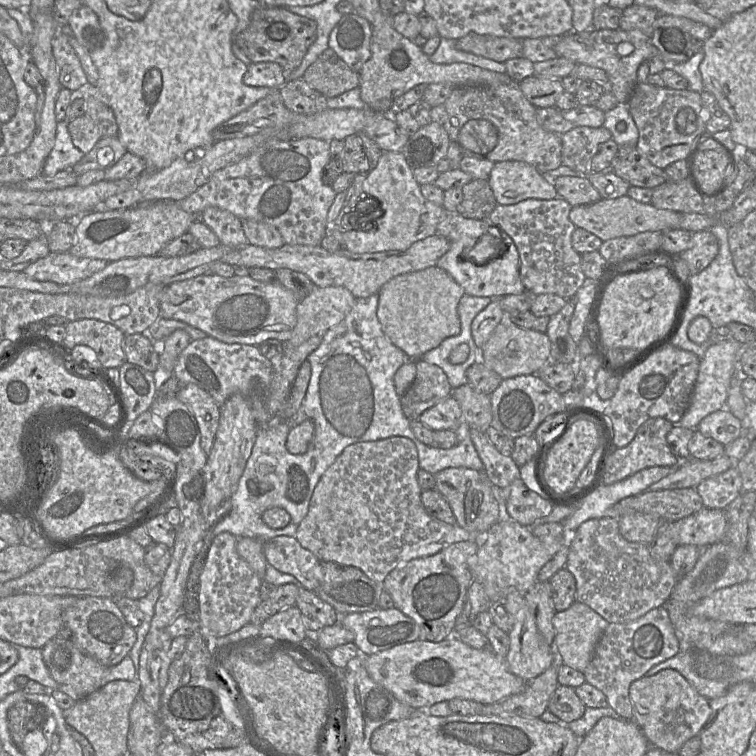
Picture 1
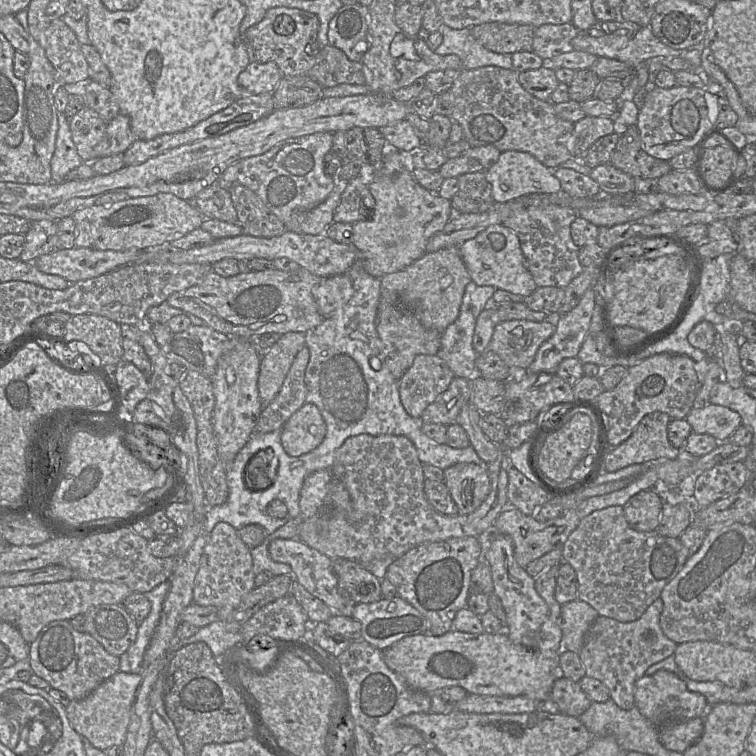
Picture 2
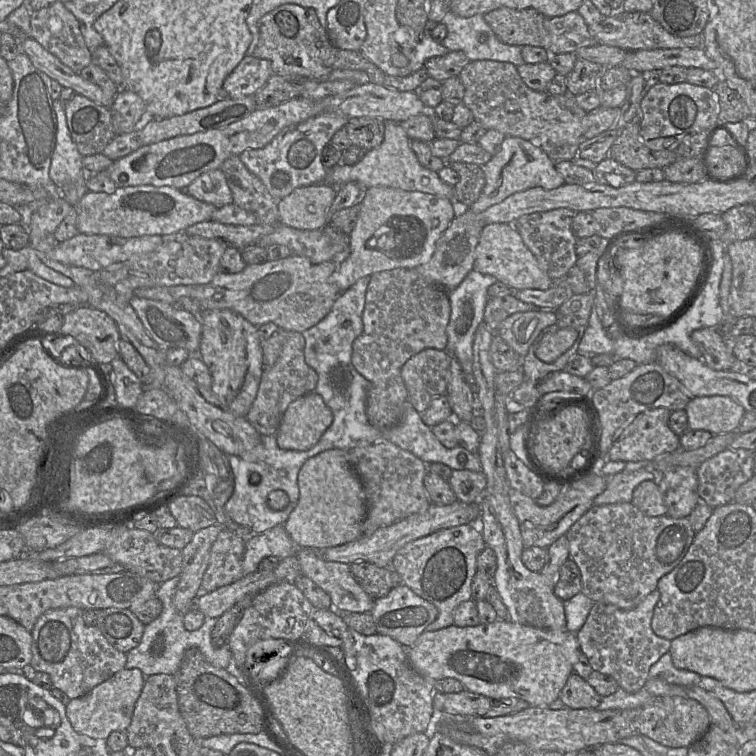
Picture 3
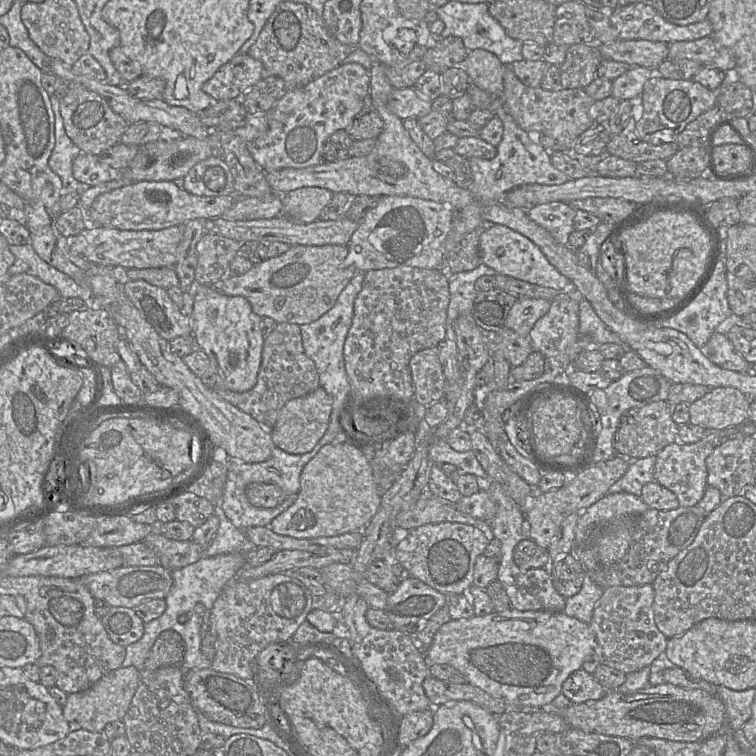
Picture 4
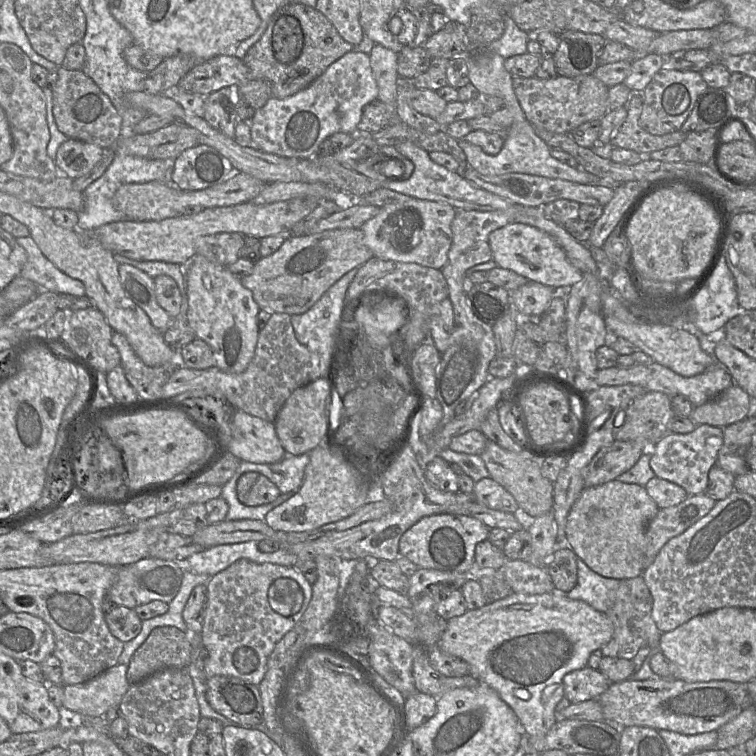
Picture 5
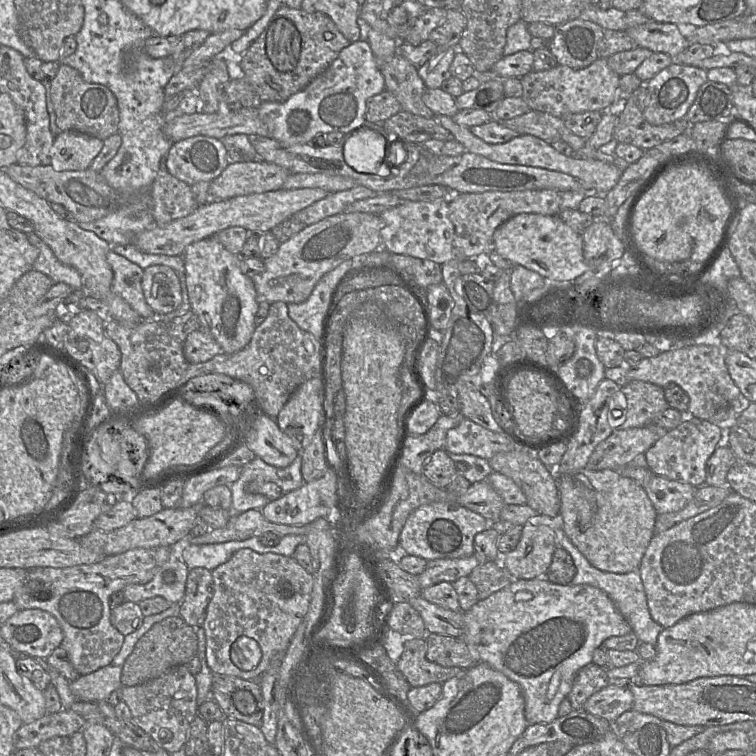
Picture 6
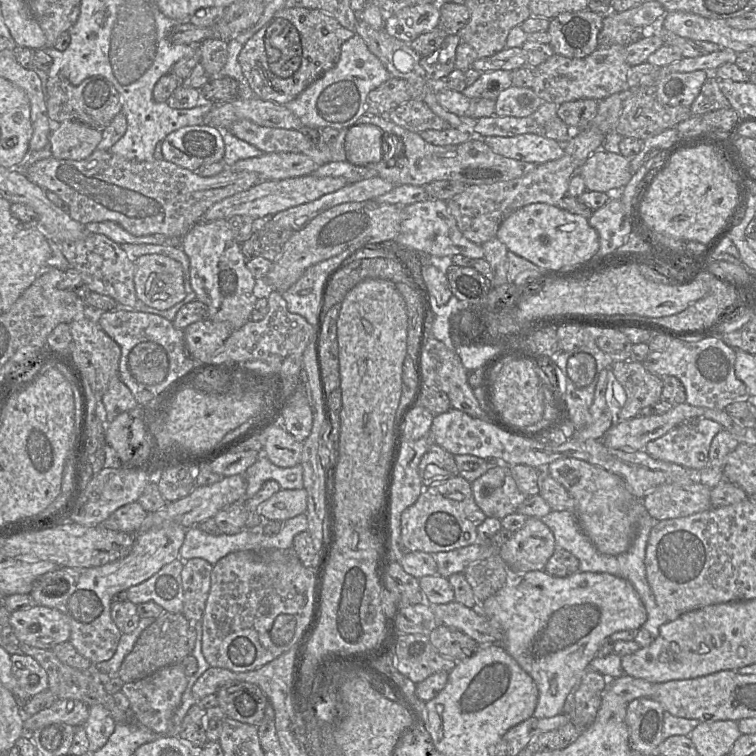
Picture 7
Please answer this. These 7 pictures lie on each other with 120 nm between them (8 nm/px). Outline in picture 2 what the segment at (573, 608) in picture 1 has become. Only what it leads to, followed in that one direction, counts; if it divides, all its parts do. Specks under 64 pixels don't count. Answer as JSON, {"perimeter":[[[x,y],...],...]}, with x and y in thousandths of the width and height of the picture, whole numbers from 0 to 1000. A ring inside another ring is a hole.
{"perimeter":[[[765,791],[743,800],[741,816],[743,861],[766,865],[774,839],[791,815],[784,803]]]}

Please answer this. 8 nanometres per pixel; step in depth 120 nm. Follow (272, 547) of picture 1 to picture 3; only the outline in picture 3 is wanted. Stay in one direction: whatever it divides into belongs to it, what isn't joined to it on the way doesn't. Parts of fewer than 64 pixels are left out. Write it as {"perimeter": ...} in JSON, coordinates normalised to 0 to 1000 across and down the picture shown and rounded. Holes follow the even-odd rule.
{"perimeter":[[[397,725],[392,737],[397,746],[397,758],[410,765],[434,784],[439,802],[442,802],[443,812],[451,815],[452,810],[491,810],[497,792],[491,791],[472,771],[463,755],[463,747],[442,742],[430,742],[413,725]]]}

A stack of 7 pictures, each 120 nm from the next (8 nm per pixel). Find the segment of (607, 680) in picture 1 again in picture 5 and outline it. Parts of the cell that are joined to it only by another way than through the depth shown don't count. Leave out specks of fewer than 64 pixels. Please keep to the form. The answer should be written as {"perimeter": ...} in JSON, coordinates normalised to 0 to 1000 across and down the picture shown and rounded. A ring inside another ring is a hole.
{"perimeter":[[[849,761],[821,766],[813,783],[813,794],[800,811],[811,824],[812,837],[808,847],[795,861],[799,868],[836,873],[847,857],[869,857],[876,836],[862,817],[864,791]]]}

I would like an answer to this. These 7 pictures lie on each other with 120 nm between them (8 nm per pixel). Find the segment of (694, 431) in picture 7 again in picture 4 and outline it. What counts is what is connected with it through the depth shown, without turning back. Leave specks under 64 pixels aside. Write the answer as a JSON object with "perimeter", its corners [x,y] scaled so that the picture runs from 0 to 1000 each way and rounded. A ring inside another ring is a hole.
{"perimeter":[[[939,573],[921,586],[903,587],[897,582],[882,589],[866,603],[865,636],[890,651],[898,663],[898,669],[922,668],[935,644],[934,607],[952,586],[948,573]]]}

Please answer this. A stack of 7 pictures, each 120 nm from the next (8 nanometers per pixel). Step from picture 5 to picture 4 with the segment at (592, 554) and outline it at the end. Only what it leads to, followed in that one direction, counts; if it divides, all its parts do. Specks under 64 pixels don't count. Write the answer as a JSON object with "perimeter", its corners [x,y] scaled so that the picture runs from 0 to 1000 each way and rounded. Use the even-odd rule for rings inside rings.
{"perimeter":[[[828,651],[802,653],[766,680],[761,698],[762,718],[791,722],[791,742],[798,746],[819,742],[833,721],[837,689],[857,673],[847,656]]]}

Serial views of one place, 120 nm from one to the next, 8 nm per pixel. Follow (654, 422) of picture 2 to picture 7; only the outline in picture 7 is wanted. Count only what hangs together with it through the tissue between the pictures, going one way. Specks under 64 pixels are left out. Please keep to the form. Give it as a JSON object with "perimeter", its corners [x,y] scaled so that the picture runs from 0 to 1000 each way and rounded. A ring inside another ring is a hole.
{"perimeter":[[[815,478],[808,488],[828,521],[827,533],[817,545],[817,560],[844,550],[851,540],[876,526],[874,500],[857,492],[849,479]]]}

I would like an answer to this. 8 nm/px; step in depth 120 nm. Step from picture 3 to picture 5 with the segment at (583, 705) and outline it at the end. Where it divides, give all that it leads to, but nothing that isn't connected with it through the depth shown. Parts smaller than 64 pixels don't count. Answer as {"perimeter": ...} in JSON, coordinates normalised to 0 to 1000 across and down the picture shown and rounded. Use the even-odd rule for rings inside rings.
{"perimeter":[[[778,881],[757,888],[745,897],[746,922],[757,931],[790,925],[798,918],[808,902],[792,885]]]}

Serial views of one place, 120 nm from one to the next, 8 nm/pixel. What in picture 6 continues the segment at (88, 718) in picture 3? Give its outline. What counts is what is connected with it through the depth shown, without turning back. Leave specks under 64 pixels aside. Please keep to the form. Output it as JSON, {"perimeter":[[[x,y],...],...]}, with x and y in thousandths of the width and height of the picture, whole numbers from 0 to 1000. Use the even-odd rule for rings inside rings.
{"perimeter":[[[143,880],[122,890],[106,893],[93,902],[94,915],[115,929],[142,927],[144,919],[159,911],[161,881]]]}

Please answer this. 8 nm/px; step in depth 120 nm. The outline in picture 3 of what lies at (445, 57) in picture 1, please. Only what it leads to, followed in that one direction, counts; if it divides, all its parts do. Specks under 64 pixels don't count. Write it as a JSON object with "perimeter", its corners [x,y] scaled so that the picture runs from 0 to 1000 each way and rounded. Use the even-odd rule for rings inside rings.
{"perimeter":[[[594,15],[583,28],[591,37],[591,46],[583,56],[594,67],[612,69],[620,81],[651,79],[671,82],[685,89],[693,83],[689,62],[663,56],[640,25],[640,20],[610,22]]]}

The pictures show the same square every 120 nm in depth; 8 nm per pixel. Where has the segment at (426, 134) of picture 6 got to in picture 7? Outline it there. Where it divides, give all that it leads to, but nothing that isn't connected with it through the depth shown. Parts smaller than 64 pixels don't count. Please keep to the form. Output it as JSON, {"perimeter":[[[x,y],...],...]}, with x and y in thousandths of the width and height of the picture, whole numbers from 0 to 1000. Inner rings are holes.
{"perimeter":[[[542,131],[528,139],[512,152],[522,164],[550,176],[562,172],[590,172],[595,169],[593,161],[571,148],[558,132]]]}

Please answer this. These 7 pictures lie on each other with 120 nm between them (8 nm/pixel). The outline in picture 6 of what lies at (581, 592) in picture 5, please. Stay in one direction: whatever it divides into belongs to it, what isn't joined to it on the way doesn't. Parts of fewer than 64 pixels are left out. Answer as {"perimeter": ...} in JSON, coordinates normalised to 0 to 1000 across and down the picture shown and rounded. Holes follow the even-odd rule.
{"perimeter":[[[741,679],[731,685],[710,681],[710,684],[704,684],[702,687],[706,687],[706,689],[710,690],[722,692],[725,696],[728,696],[734,702],[737,724],[746,725],[757,737],[757,741],[762,750],[762,759],[754,772],[778,772],[799,782],[811,795],[817,808],[833,825],[836,835],[841,839],[845,848],[848,851],[858,851],[866,853],[872,837],[878,831],[872,824],[865,821],[860,813],[856,788],[845,754],[839,754],[831,758],[810,758],[796,755],[786,750],[775,739],[775,737],[763,726],[763,724],[755,717],[755,714],[746,704],[745,688]]]}

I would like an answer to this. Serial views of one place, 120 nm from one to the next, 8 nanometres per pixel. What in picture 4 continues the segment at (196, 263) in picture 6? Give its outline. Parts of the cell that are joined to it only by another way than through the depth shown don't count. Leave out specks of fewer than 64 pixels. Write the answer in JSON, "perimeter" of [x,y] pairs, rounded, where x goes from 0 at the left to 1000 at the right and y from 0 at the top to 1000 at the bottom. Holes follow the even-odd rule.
{"perimeter":[[[266,377],[257,393],[251,421],[254,443],[261,459],[267,462],[286,484],[298,513],[308,519],[324,519],[333,515],[340,503],[351,446],[344,437],[345,419],[335,413],[327,396],[320,392],[298,390],[283,378]]]}

